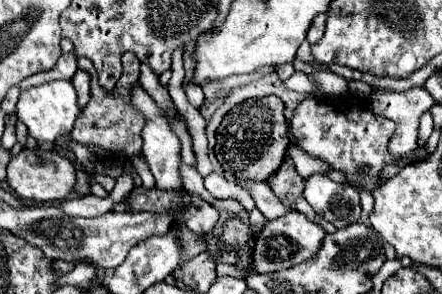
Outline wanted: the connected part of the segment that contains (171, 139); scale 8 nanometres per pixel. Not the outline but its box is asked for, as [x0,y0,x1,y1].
[132,83,182,191]

